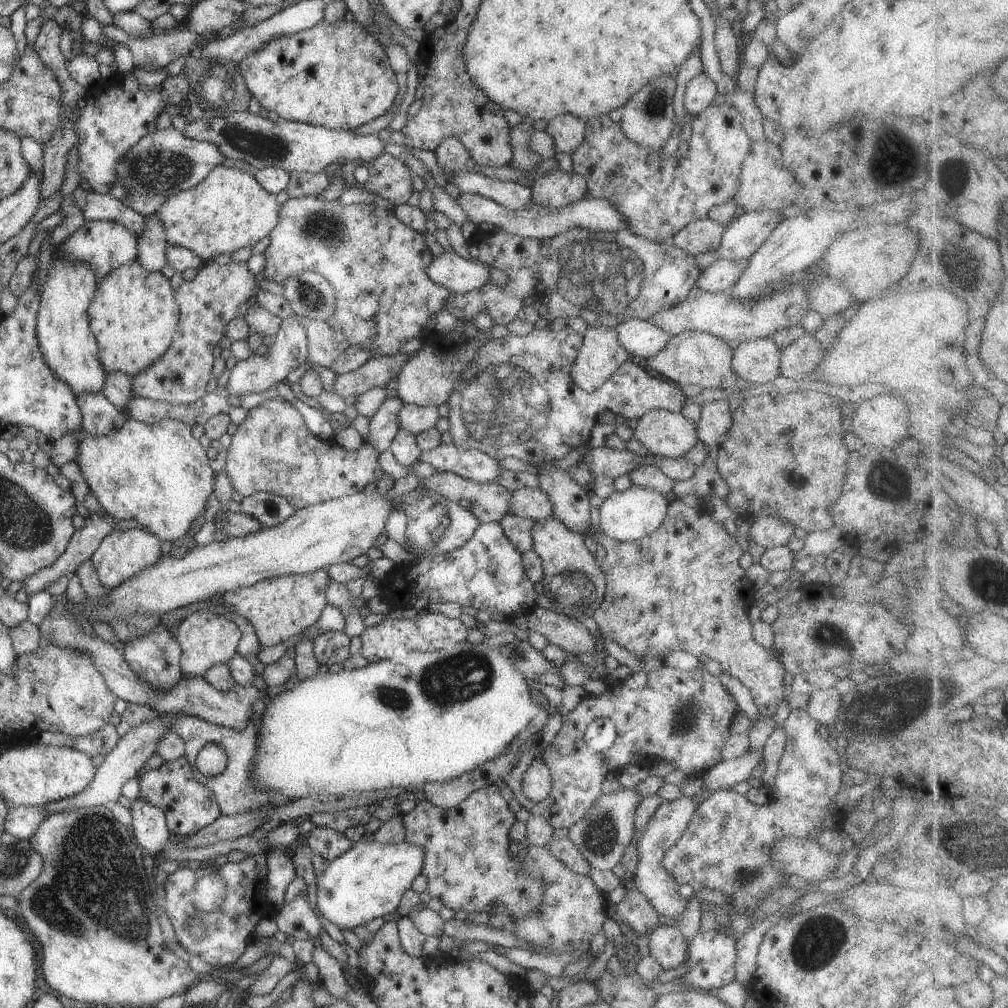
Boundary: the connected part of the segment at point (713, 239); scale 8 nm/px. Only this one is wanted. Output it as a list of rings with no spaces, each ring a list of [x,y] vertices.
[[[710,218],[689,222],[673,236],[673,244],[689,255],[717,250],[725,226]]]

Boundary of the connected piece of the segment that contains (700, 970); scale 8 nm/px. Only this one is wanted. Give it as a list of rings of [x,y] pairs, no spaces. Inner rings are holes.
[[[716,929],[699,930],[688,943],[684,984],[694,989],[712,990],[732,982],[736,974],[736,942],[732,936],[712,938]]]

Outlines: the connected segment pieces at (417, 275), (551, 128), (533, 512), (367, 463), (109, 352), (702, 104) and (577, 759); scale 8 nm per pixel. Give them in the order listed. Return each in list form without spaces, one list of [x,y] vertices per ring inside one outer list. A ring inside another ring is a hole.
[[[318,195],[289,198],[281,205],[278,224],[268,236],[270,244],[264,251],[266,264],[262,270],[265,278],[276,286],[306,271],[324,276],[336,292],[335,316],[328,321],[329,326],[340,329],[350,345],[368,348],[376,356],[398,353],[406,340],[420,336],[426,319],[441,310],[453,294],[426,276],[426,268],[435,257],[428,249],[425,235],[402,224],[392,210],[360,203],[346,205],[339,198],[328,202]],[[361,292],[372,293],[378,300],[379,309],[370,320],[364,320],[352,311],[352,303]]]
[[[560,115],[548,121],[546,132],[554,138],[556,156],[572,154],[584,140],[586,120],[574,115]]]
[[[523,488],[515,490],[510,498],[511,514],[528,518],[530,520],[540,520],[553,516],[554,506],[550,497],[542,488]]]
[[[277,396],[250,409],[244,422],[237,426],[227,450],[226,469],[230,484],[240,499],[260,491],[272,493],[287,498],[296,511],[330,499],[352,496],[362,492],[368,484],[377,484],[380,478],[386,476],[380,468],[378,457],[379,453],[374,450],[374,446],[366,442],[358,450],[348,451],[332,440],[322,440],[322,437],[314,436],[306,427],[300,411],[290,401]]]
[[[134,260],[110,270],[97,282],[87,314],[104,370],[107,373],[124,372],[134,377],[154,364],[170,346],[180,306],[170,280],[162,272],[148,272],[138,260]]]
[[[706,73],[695,76],[686,84],[684,106],[692,116],[698,116],[718,100],[716,83]]]
[[[663,664],[652,672],[632,672],[625,681],[612,684],[610,690],[606,690],[602,696],[586,694],[582,702],[566,718],[563,718],[561,729],[541,755],[552,773],[553,785],[548,798],[541,801],[528,800],[522,792],[521,780],[534,760],[532,750],[520,754],[518,764],[502,778],[502,781],[510,787],[515,798],[530,812],[530,815],[544,816],[554,830],[556,828],[569,829],[572,824],[584,818],[592,804],[598,800],[598,796],[601,795],[601,783],[606,774],[622,772],[630,764],[646,767],[646,764],[650,764],[654,758],[672,762],[675,768],[680,768],[687,777],[695,777],[696,774],[716,766],[722,760],[722,748],[730,736],[730,725],[738,711],[739,707],[734,696],[720,683],[718,677],[708,673],[706,669],[701,670],[696,667],[680,670]],[[594,712],[608,716],[615,724],[617,736],[612,747],[606,752],[589,749],[583,739],[584,728],[592,722]]]

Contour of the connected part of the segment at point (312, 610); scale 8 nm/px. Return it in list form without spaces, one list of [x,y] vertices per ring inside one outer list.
[[[327,569],[308,574],[287,574],[265,578],[249,587],[236,588],[223,594],[224,608],[249,620],[255,628],[261,647],[276,646],[289,638],[304,633],[320,618],[326,602],[326,588],[331,578]]]

